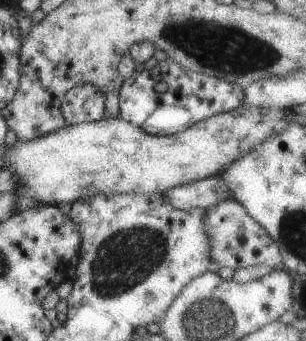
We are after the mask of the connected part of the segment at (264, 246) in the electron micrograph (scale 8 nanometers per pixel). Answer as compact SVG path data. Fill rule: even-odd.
M232 198L215 203L206 208L204 231L208 238L208 255L221 267L237 270L255 265L267 265L272 269L280 268L282 256L279 247L271 240L267 231Z

